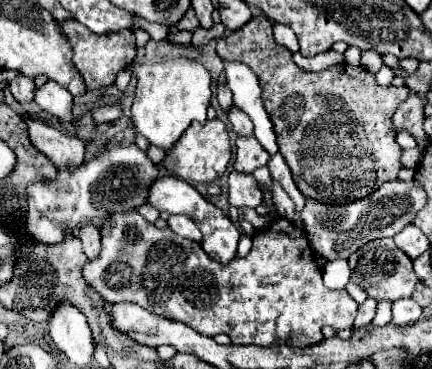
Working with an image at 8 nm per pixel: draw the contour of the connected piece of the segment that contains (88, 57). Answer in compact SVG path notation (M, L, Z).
M65 20L61 22L61 30L63 34L67 34L69 44L73 48L73 64L77 66L79 74L83 76L87 90L95 90L95 88L105 88L111 86L115 82L117 72L121 72L123 68L127 68L133 58L135 58L135 34L133 30L125 30L125 32L115 32L109 36L97 36L93 32L89 32L89 28L81 26L77 20Z

